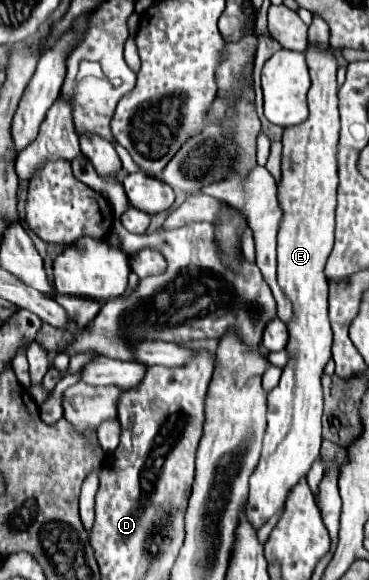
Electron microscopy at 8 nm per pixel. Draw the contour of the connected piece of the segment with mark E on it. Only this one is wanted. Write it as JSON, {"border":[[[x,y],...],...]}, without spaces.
{"border":[[[310,44],[306,48],[308,72],[312,78],[312,86],[308,92],[308,108],[310,116],[306,122],[298,126],[290,126],[284,130],[282,138],[282,178],[278,182],[278,202],[282,206],[282,226],[278,228],[278,284],[284,296],[292,302],[292,320],[288,326],[288,362],[282,368],[282,378],[278,386],[268,394],[268,426],[264,434],[264,446],[260,454],[260,462],[250,476],[250,498],[246,504],[248,520],[260,528],[270,516],[274,516],[286,502],[292,486],[304,478],[314,460],[318,460],[320,444],[322,444],[322,386],[320,378],[324,366],[332,358],[332,328],[328,322],[328,282],[324,276],[324,264],[334,244],[334,210],[337,205],[338,170],[336,170],[336,150],[338,150],[338,84],[336,84],[336,56],[332,48],[320,48]]]}

